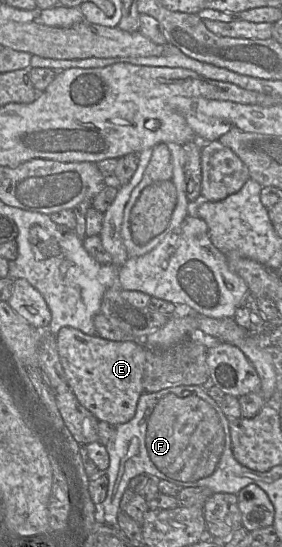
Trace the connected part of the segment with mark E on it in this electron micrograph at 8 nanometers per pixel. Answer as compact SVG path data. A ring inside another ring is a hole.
M65 326L56 335L57 350L67 383L79 403L99 421L114 426L129 422L143 389L146 347L141 341L111 341Z

